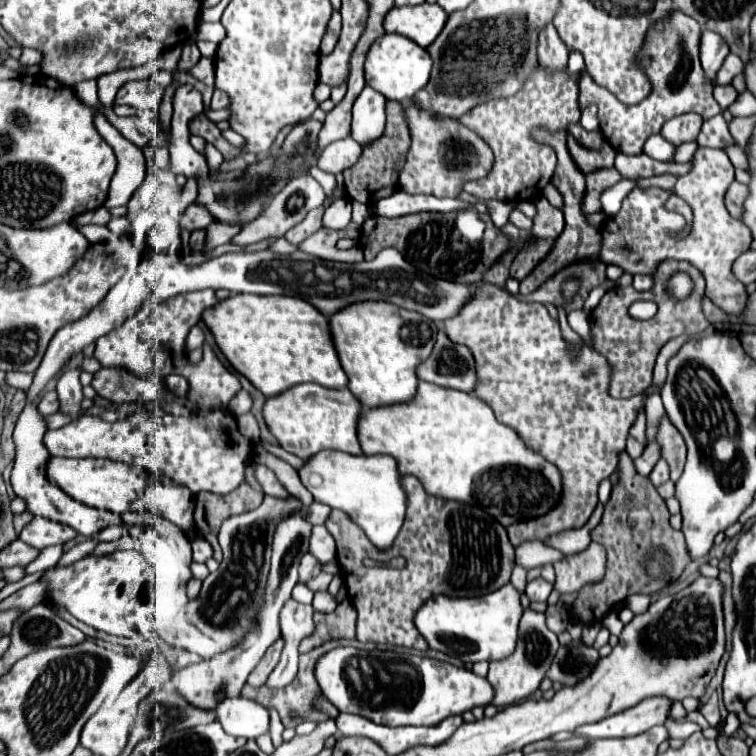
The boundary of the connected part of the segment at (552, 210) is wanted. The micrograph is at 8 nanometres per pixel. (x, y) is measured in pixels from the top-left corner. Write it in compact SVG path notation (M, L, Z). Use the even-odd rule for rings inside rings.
M537 200L535 206L537 206L537 218L533 220L533 228L525 240L529 240L529 238L533 238L533 240L556 239L565 224L563 212L555 206L551 206L547 200Z

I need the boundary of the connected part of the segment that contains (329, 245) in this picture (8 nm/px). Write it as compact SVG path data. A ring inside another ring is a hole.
M353 221L343 230L329 230L329 228L321 228L317 234L309 236L307 240L303 240L299 244L299 250L313 254L322 260L333 260L333 262L361 262L364 260L363 249L360 246L355 246L351 249L339 250L337 242L345 237L359 237L360 226Z

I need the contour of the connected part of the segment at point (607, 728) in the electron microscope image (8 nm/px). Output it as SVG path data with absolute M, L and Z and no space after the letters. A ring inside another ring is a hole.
M653 696L645 698L637 706L623 710L621 714L609 716L601 722L581 726L581 730L575 730L577 736L585 736L587 740L591 738L627 738L627 736L637 736L647 732L649 728L657 724L665 724L669 718L673 700L665 696Z

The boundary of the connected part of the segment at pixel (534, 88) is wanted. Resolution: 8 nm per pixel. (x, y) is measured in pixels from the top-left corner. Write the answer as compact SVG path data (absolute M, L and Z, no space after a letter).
M539 68L535 74L531 74L531 78L527 78L523 92L497 102L485 102L461 116L461 122L485 138L495 154L495 164L489 176L465 184L465 192L479 198L495 198L505 202L533 202L539 198L541 190L555 172L557 154L549 144L537 142L531 136L531 130L545 128L549 132L567 132L569 124L577 124L581 120L577 96L577 82L567 70L549 74Z

